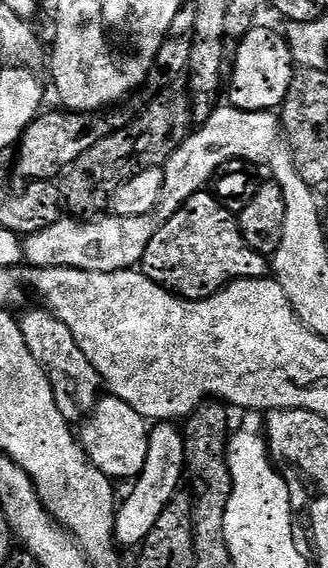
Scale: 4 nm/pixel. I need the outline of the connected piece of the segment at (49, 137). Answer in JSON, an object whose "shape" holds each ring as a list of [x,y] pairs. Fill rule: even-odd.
{"shape":[[[45,111],[38,115],[25,129],[24,136],[16,146],[17,173],[19,176],[25,177],[26,182],[53,181],[60,178],[65,169],[71,167],[88,149],[95,147],[95,143],[99,143],[109,133],[122,129],[127,124],[127,117],[117,113],[121,111],[109,111],[104,115],[100,112],[60,112],[48,113]]]}

